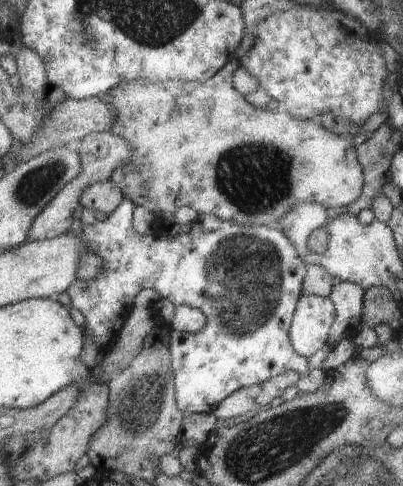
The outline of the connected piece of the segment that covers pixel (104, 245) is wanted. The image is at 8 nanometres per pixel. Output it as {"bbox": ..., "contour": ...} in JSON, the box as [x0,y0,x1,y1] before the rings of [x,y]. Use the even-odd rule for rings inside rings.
{"bbox":[67,196,310,414],"contour":[[[125,196],[123,203],[121,203],[119,209],[117,209],[113,215],[107,216],[107,219],[102,221],[96,220],[95,223],[91,225],[83,226],[83,241],[85,241],[85,245],[89,245],[89,249],[93,253],[96,253],[103,259],[103,269],[101,269],[101,275],[99,275],[97,279],[85,281],[78,278],[77,282],[73,283],[67,291],[72,307],[76,308],[77,311],[85,317],[85,333],[91,337],[91,340],[97,345],[97,349],[99,349],[101,354],[105,355],[108,350],[112,349],[112,346],[116,343],[116,339],[125,325],[123,321],[119,321],[119,303],[123,303],[123,307],[131,307],[131,305],[135,303],[133,297],[139,295],[141,289],[154,289],[158,291],[159,295],[162,295],[163,298],[172,299],[178,305],[197,308],[199,311],[203,311],[205,317],[207,317],[207,325],[205,325],[205,329],[199,331],[199,333],[171,332],[170,349],[173,373],[175,373],[176,380],[178,407],[185,414],[213,413],[232,393],[246,387],[251,387],[252,385],[265,383],[269,381],[269,379],[273,379],[276,375],[284,374],[286,371],[295,371],[295,373],[298,373],[301,377],[306,376],[310,372],[309,360],[295,351],[290,335],[292,323],[304,289],[304,280],[305,277],[307,277],[309,268],[307,263],[298,255],[295,243],[293,243],[283,231],[277,229],[275,226],[230,223],[222,229],[213,232],[204,231],[201,228],[187,233],[181,231],[181,233],[175,235],[173,239],[171,239],[171,237],[156,237],[154,234],[139,235],[133,228],[133,211],[135,211],[135,207],[135,203]]]}

